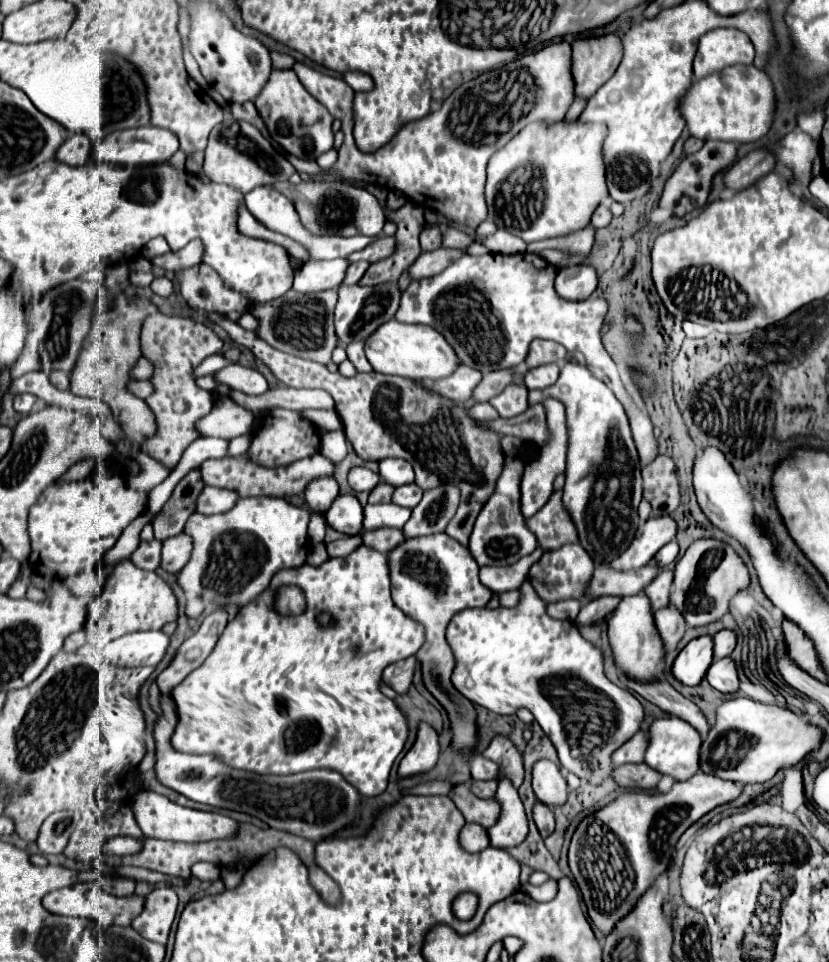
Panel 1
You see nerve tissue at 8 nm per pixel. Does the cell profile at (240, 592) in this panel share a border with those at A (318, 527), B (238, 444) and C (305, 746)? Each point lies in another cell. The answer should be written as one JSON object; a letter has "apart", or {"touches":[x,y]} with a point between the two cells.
{"A":{"touches":[306,529]},"B":"apart","C":{"touches":[270,581]}}

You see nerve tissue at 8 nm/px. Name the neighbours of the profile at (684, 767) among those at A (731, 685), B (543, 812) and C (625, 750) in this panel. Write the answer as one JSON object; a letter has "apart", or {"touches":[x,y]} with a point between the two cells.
{"A":"apart","B":"apart","C":{"touches":[645,747]}}

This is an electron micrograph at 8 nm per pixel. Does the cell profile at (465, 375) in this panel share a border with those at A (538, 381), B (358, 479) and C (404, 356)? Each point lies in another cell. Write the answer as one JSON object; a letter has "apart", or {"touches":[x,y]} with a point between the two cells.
{"A":"apart","B":"apart","C":{"touches":[445,376]}}

